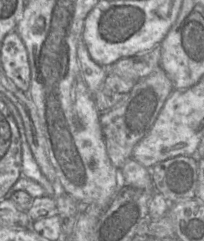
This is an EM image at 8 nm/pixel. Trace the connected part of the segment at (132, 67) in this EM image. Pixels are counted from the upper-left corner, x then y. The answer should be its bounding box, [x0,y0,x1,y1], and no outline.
[105,46,160,80]

